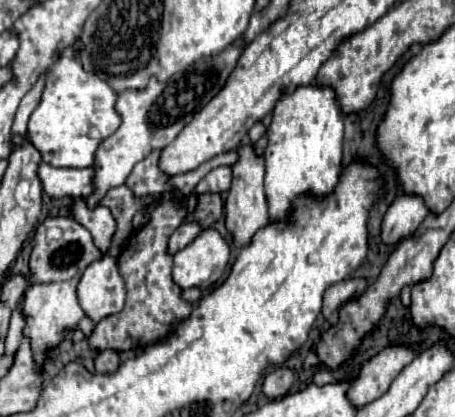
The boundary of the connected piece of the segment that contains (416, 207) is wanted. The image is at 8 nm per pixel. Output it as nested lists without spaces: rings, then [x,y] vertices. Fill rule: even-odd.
[[[399,195],[387,209],[381,221],[381,241],[385,245],[395,245],[401,239],[413,235],[419,223],[427,217],[427,207],[417,195]]]

